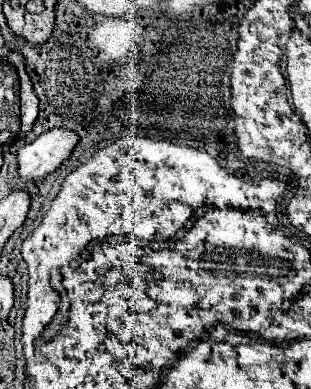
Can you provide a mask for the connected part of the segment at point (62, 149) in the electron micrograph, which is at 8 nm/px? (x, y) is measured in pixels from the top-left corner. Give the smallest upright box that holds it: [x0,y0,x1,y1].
[17,128,79,180]

